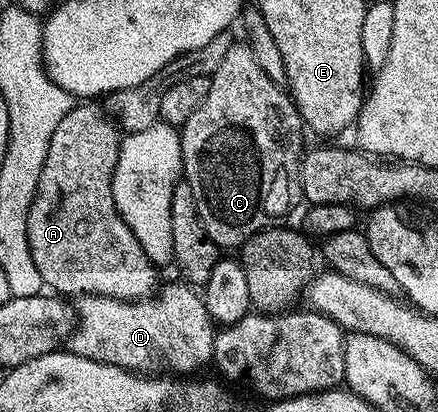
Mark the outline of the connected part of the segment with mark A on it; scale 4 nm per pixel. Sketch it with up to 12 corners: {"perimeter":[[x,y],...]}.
{"perimeter":[[57,124],[29,208],[56,295],[143,300],[157,266],[113,200],[121,130]]}

